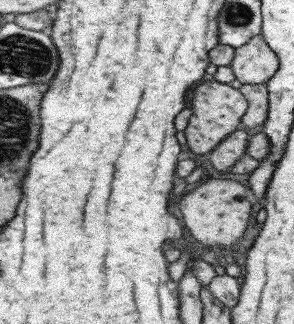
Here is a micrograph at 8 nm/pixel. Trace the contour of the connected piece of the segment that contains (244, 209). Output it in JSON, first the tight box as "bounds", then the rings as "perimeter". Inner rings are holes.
{"bounds":[179,179,252,249],"perimeter":[[[215,179],[207,180],[182,201],[179,199],[179,209],[184,209],[186,229],[193,240],[204,243],[212,249],[230,249],[236,245],[250,223],[252,213],[252,199],[248,201],[250,191],[239,180]],[[182,201],[182,207],[180,207]]]}

